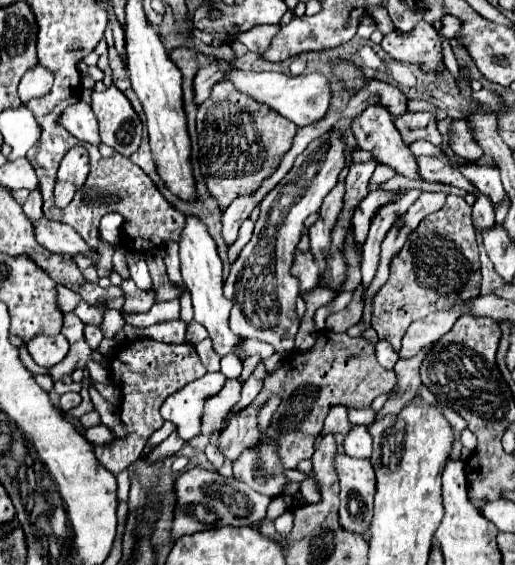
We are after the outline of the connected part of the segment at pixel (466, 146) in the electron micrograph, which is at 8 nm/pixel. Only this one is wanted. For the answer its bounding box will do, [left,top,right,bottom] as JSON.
[450,120,482,160]

